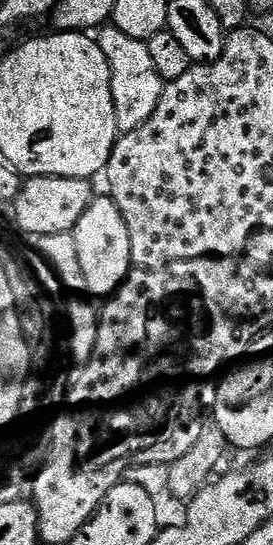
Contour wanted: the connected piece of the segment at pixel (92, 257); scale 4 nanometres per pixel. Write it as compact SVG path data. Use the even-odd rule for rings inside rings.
M111 196L93 197L90 208L82 212L82 220L78 220L74 235L77 242L78 263L84 274L87 291L97 299L107 299L119 290L132 267L130 228L126 226L126 220L116 199Z

